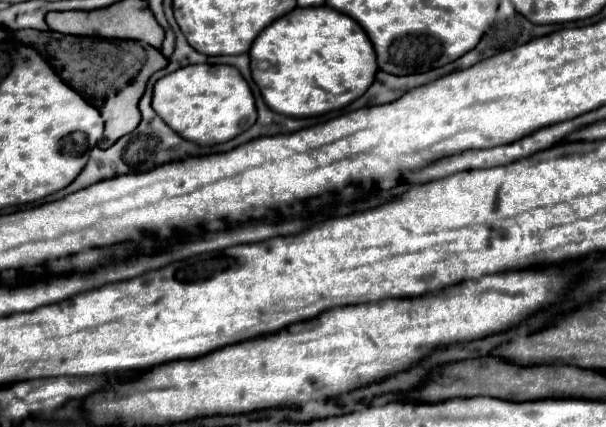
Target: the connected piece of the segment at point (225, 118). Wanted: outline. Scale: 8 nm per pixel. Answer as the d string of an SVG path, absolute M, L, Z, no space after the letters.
M194 64L180 68L154 84L152 108L180 134L198 146L216 146L246 132L256 122L256 106L250 86L232 66Z

